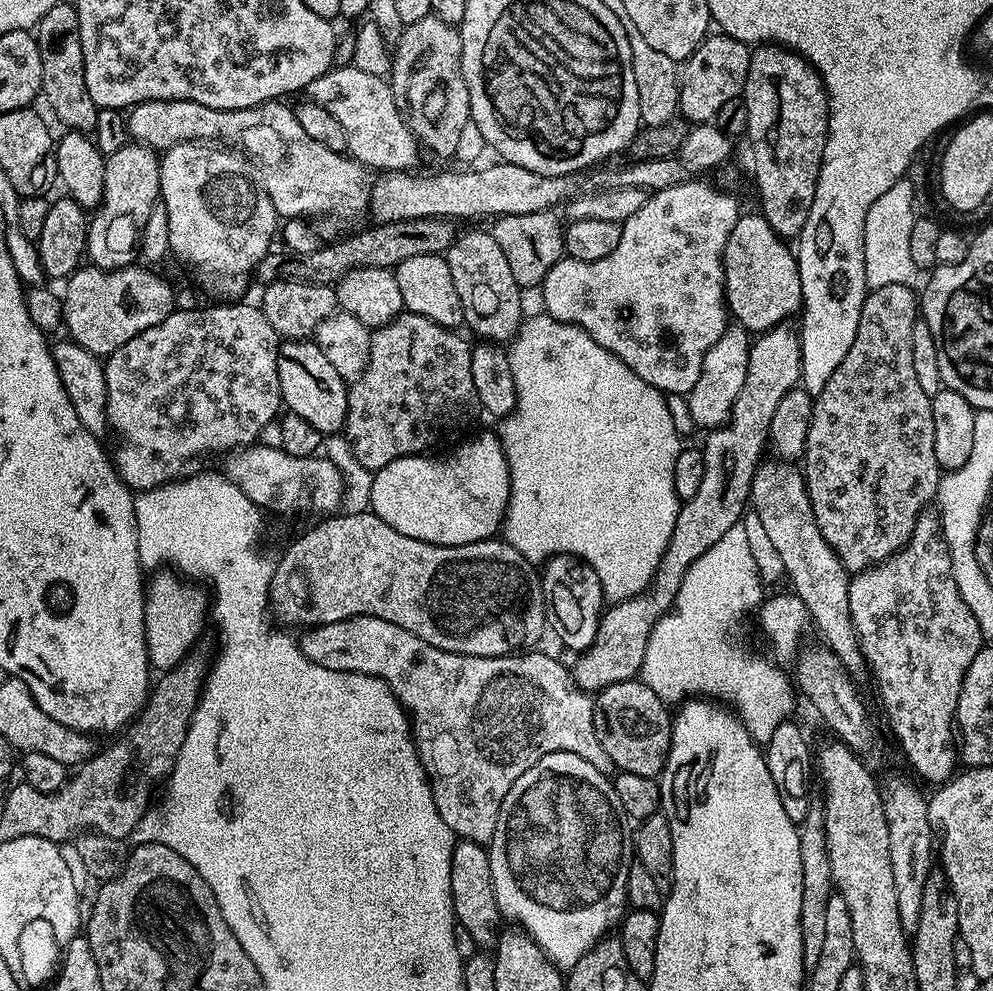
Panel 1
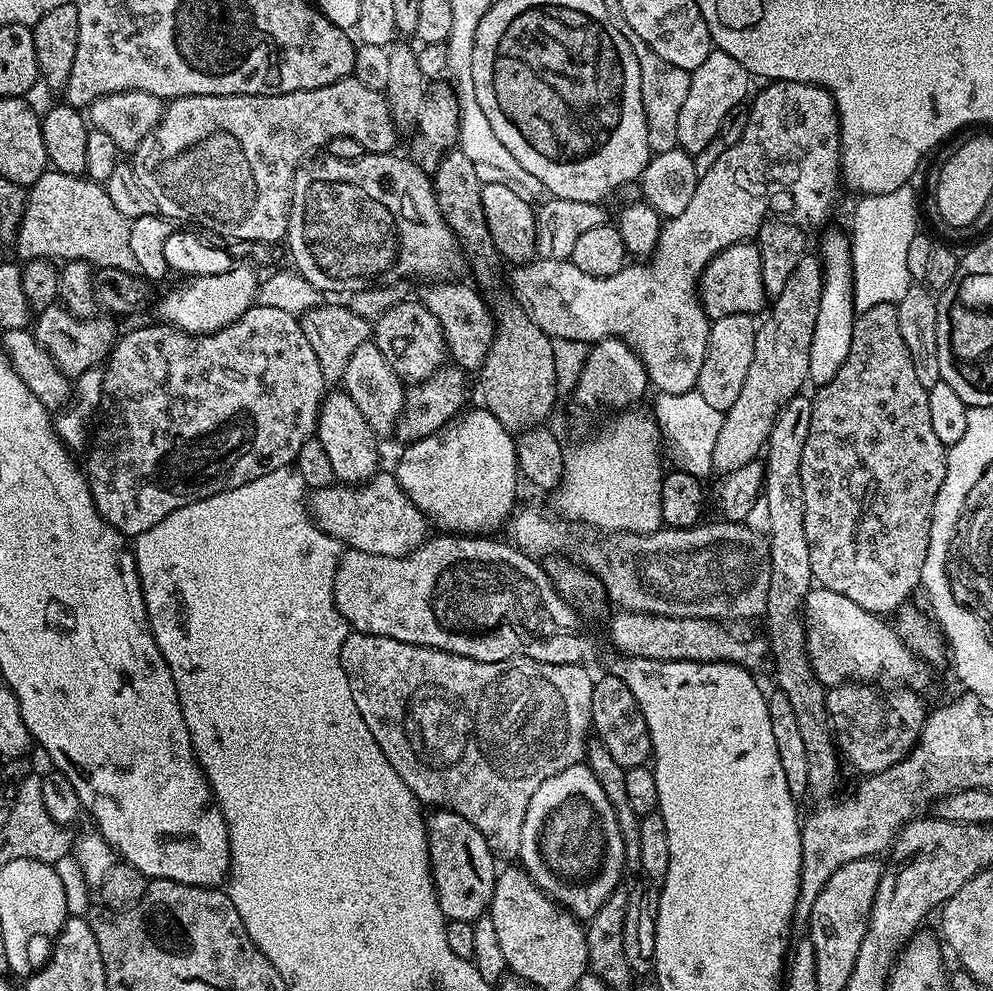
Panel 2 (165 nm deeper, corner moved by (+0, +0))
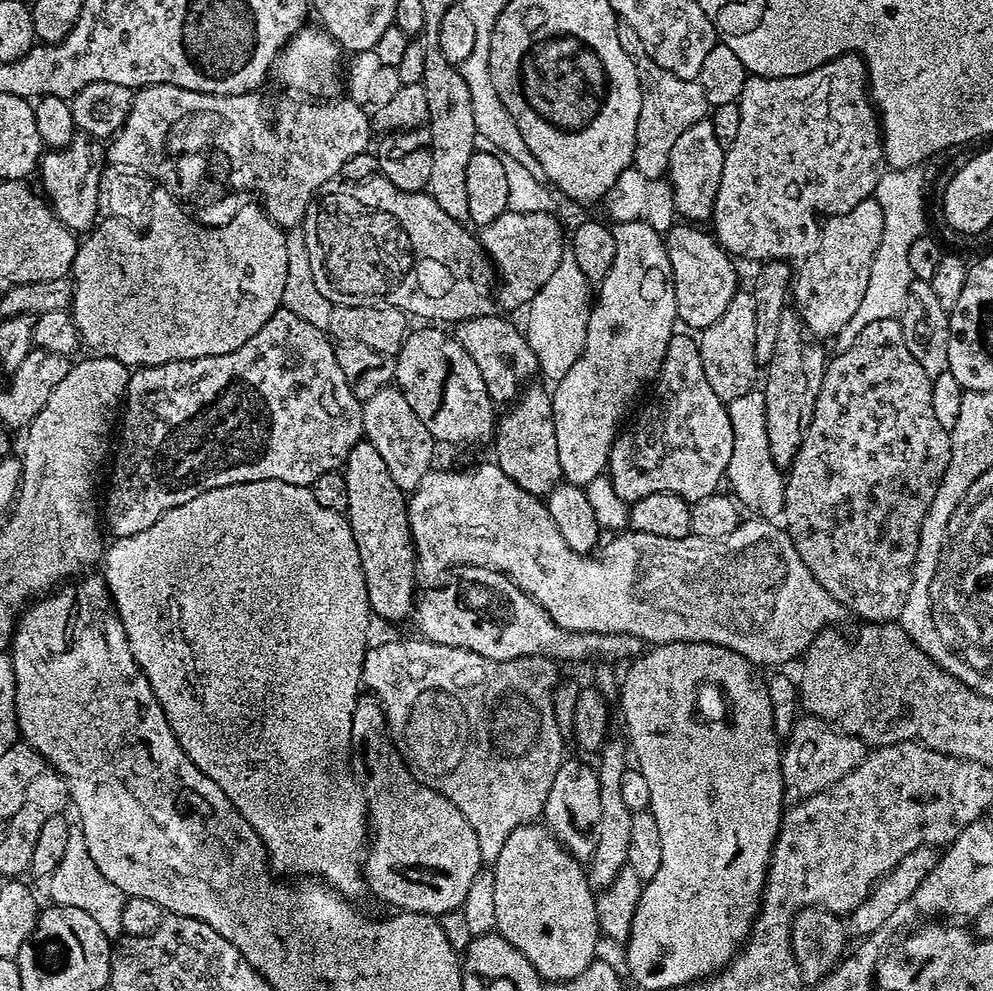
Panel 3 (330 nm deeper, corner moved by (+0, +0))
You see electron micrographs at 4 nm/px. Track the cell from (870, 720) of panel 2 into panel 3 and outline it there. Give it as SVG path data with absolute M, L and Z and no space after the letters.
M807 714L797 719L788 743L783 745L780 753L780 777L784 783L784 798L788 802L799 802L816 792L828 791L830 785L855 770L866 755L866 745L857 736L849 736L827 720Z

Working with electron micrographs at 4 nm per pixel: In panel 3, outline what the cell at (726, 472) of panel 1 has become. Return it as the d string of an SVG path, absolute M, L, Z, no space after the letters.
M875 199L858 202L858 206L854 206L854 210L846 210L846 214L827 217L820 229L816 249L799 261L790 296L794 304L796 300L795 311L813 337L836 337L842 326L858 314L858 305L862 302L866 282L870 278L872 259L880 245L883 225L882 210Z

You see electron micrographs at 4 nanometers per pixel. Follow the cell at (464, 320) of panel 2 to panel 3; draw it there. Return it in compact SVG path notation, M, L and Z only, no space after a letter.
M485 314L459 321L455 325L454 335L456 341L466 350L466 354L474 358L474 366L478 366L478 371L482 373L482 382L486 382L486 390L492 401L512 402L531 381L528 379L538 372L536 352L530 350L528 337L521 329L519 332L510 321L496 315Z

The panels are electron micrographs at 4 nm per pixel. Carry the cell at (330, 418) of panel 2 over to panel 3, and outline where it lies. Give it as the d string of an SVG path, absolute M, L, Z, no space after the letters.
M370 443L356 444L342 471L348 495L346 519L358 546L371 615L384 620L409 619L418 596L418 561L410 534L406 494L390 478L382 454Z

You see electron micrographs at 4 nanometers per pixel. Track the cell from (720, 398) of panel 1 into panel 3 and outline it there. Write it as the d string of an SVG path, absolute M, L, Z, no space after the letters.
M737 290L730 298L722 318L699 333L698 343L702 354L702 366L706 370L706 382L714 389L714 394L722 401L729 402L742 397L757 383L756 335L758 334L758 314L756 297L751 291Z

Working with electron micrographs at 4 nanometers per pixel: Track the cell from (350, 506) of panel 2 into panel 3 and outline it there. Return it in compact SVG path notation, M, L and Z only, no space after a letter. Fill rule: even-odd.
M488 462L481 468L476 468L473 472L439 472L433 470L427 472L422 478L422 482L407 497L408 501L408 521L410 522L410 534L412 535L412 544L416 547L416 558L418 561L418 572L421 577L432 576L435 572L444 572L447 568L463 569L465 566L473 568L497 568L500 572L505 572L512 581L528 596L533 596L542 607L544 607L550 615L556 619L557 624L561 624L567 632L598 632L604 634L634 634L642 642L655 646L658 644L699 644L701 646L715 646L721 650L727 650L729 653L737 652L741 661L752 664L776 664L772 666L788 666L792 659L803 657L808 651L808 647L812 645L812 639L816 637L817 632L835 625L835 620L840 620L846 616L845 609L841 608L840 603L836 601L830 594L826 594L826 590L822 590L822 586L818 586L818 582L814 578L814 574L810 574L810 570L806 570L806 562L802 562L802 558L798 558L798 550L794 550L791 545L788 548L788 554L778 552L776 554L768 554L768 580L764 580L764 574L760 572L760 568L754 568L752 564L744 566L738 564L738 556L732 556L732 550L728 548L730 538L726 538L726 542L721 540L712 540L702 544L702 554L700 550L696 552L696 535L690 534L686 538L662 538L656 534L642 534L641 532L633 532L624 530L621 536L616 536L608 545L605 543L604 557L601 560L592 560L591 555L575 552L566 544L566 538L562 538L559 533L558 526L554 524L554 518L550 518L548 513L548 505L543 499L534 494L530 494L526 490L522 490L522 486L515 484L511 478L502 471L494 462ZM746 570L746 578L742 582L742 572ZM649 640L649 641L648 641ZM729 648L729 649L728 649ZM749 660L749 661L748 661Z

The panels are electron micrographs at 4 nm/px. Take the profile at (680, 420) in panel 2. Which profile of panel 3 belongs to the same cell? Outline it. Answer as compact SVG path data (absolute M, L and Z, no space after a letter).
M753 388L740 398L729 401L728 417L734 430L734 448L727 464L725 479L730 482L733 495L741 507L745 506L761 519L777 519L784 509L784 476L773 464L766 438L765 396L763 391Z

